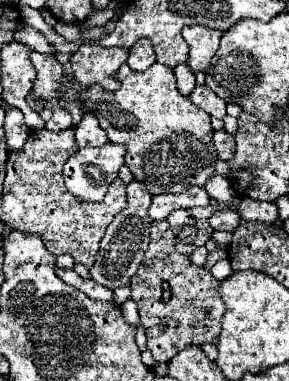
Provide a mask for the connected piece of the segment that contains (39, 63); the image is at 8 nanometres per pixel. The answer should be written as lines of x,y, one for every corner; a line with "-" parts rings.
31,51
31,63
37,71
33,89
31,89
31,97
37,101
51,101
57,95
59,83
61,83
61,73
63,73
63,65
53,57
53,55
41,55

